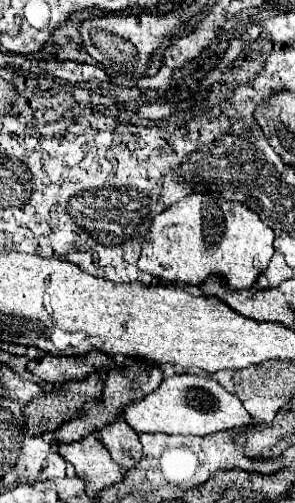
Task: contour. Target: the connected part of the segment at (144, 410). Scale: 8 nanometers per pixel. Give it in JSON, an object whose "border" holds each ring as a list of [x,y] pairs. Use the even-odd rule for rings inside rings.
{"border":[[[172,375],[162,385],[124,409],[126,423],[138,433],[166,433],[166,435],[208,435],[248,425],[250,413],[244,411],[240,399],[228,393],[220,383],[210,377]]]}

